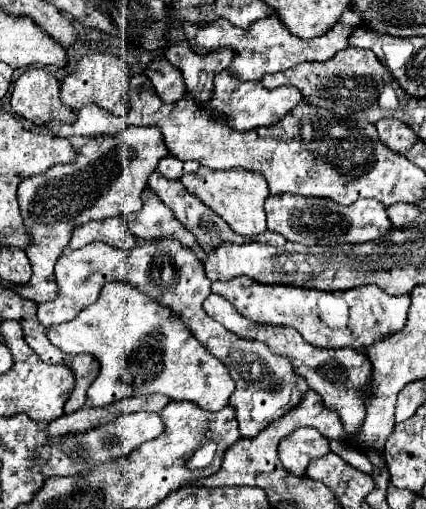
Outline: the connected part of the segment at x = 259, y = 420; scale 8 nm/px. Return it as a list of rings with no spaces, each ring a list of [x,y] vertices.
[[[159,239],[147,245],[139,245],[131,251],[109,247],[105,243],[89,243],[85,249],[77,251],[67,249],[55,265],[55,279],[59,295],[53,301],[37,305],[37,319],[45,327],[61,325],[75,319],[87,305],[91,305],[99,297],[103,285],[111,281],[127,281],[153,301],[169,307],[171,313],[187,325],[193,337],[201,341],[203,347],[229,369],[233,381],[237,383],[227,405],[235,409],[241,437],[259,435],[269,423],[297,407],[303,393],[309,389],[305,379],[293,373],[289,359],[273,355],[263,343],[239,339],[203,311],[201,305],[211,293],[211,281],[207,279],[205,267],[197,259],[197,255],[189,249],[181,249],[181,243],[177,239]]]

